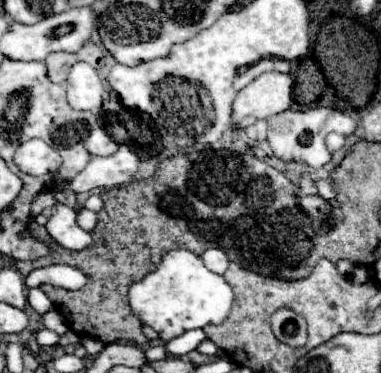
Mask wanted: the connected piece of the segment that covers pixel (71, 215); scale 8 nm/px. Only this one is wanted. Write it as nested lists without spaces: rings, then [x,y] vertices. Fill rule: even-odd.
[[[65,204],[55,206],[55,212],[45,228],[49,230],[51,238],[67,250],[85,250],[93,242],[91,234],[77,224],[77,210]]]

